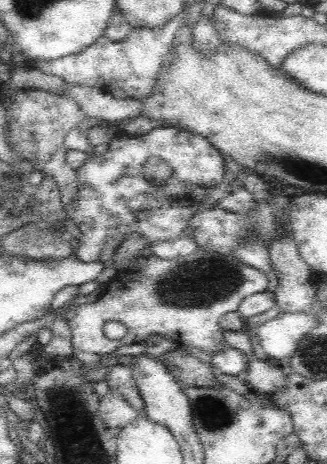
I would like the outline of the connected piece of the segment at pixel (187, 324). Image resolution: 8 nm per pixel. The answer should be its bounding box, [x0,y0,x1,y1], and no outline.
[62,249,268,355]

